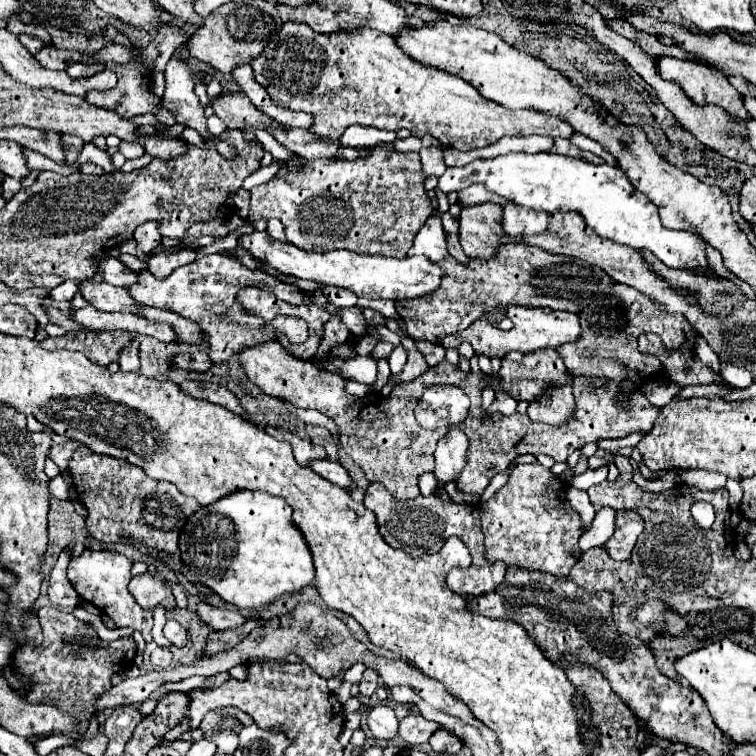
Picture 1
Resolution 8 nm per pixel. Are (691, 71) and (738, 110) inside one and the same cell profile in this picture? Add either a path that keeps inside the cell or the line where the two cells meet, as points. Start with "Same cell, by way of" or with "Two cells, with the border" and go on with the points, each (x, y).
Same cell, by way of (718, 90)

